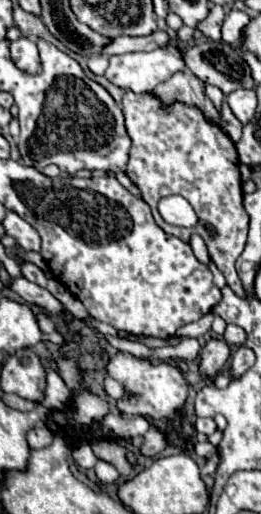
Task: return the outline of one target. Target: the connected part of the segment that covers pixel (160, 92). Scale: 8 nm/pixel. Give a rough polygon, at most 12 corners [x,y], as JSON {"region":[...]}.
{"region":[[191,71],[171,75],[151,93],[163,105],[187,103],[219,125],[205,83]]}

